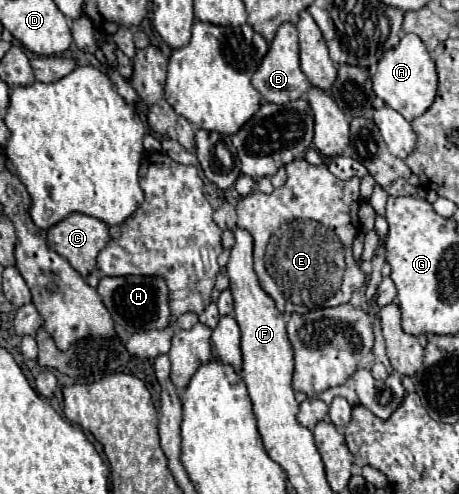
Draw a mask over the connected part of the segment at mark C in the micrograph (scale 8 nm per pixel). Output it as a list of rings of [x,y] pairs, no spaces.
[[[70,214],[46,232],[48,246],[64,256],[84,278],[96,268],[96,256],[110,242],[108,226],[86,214]]]

